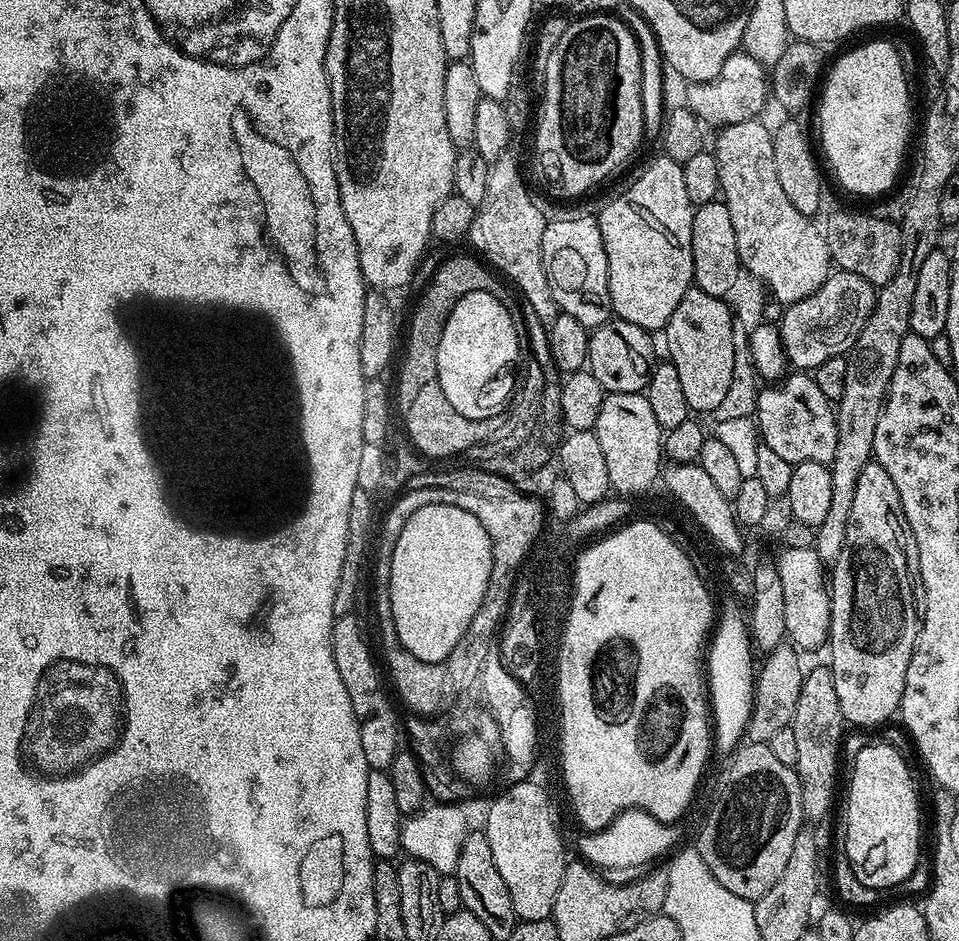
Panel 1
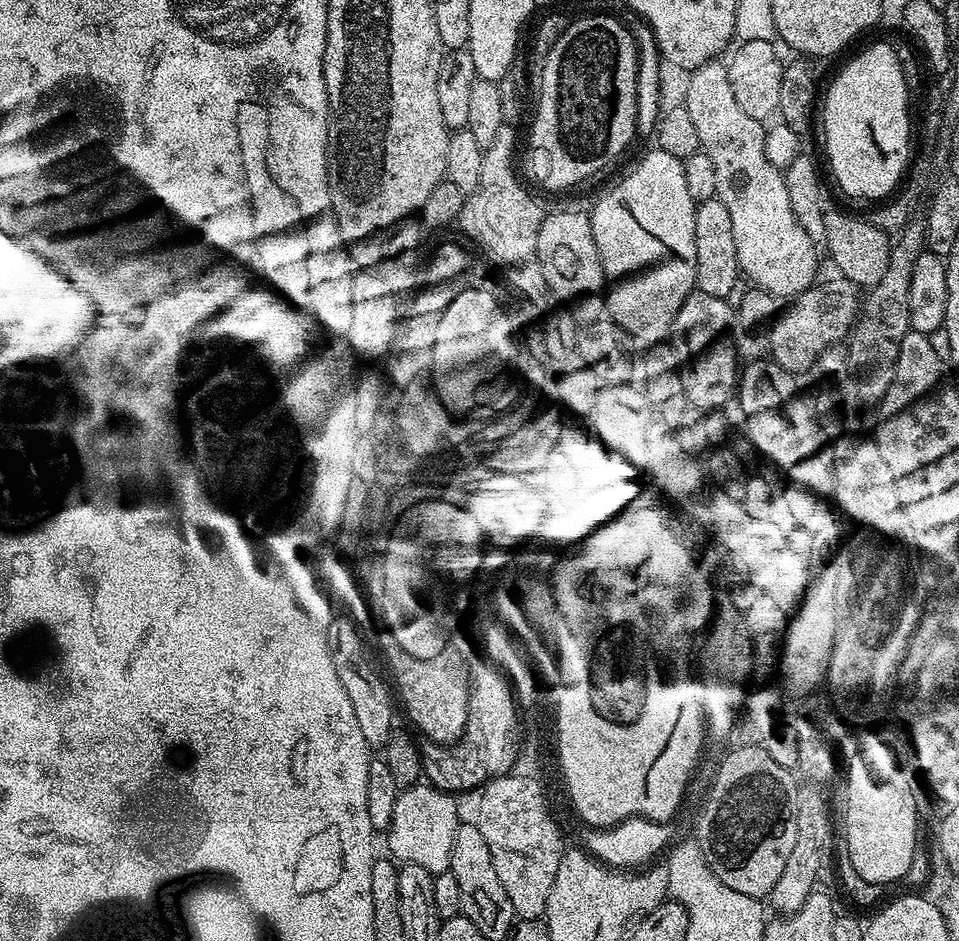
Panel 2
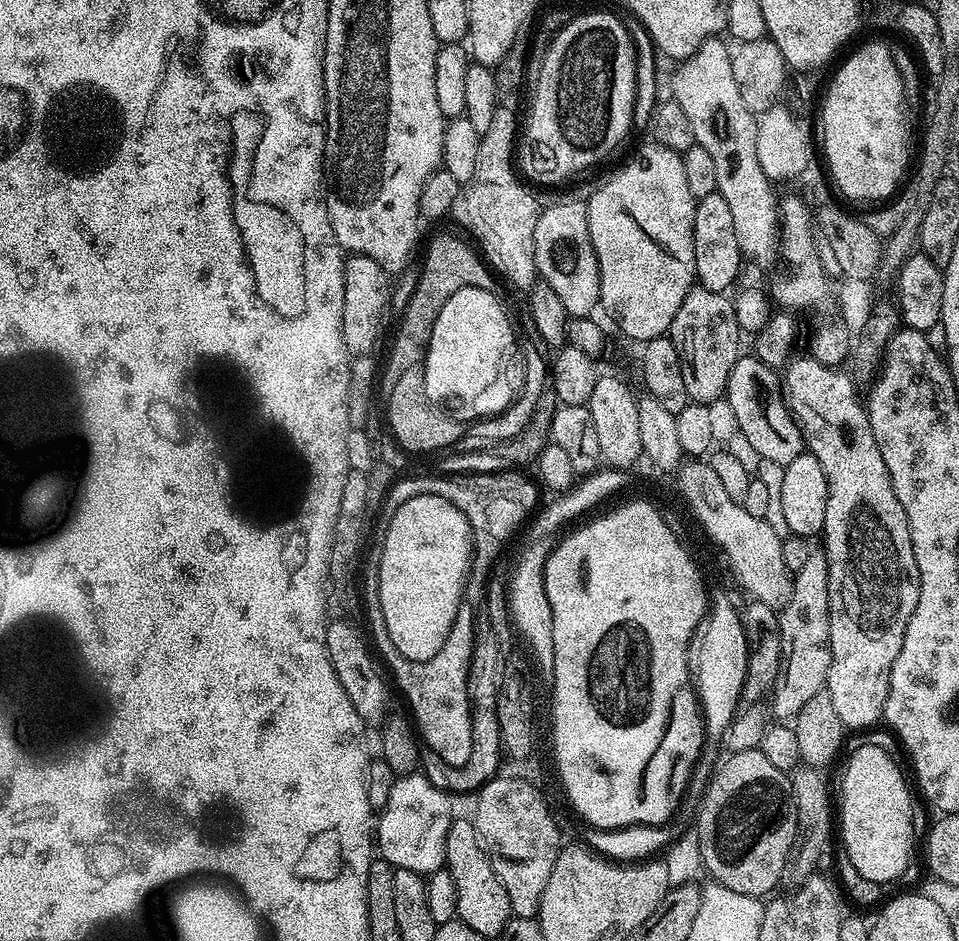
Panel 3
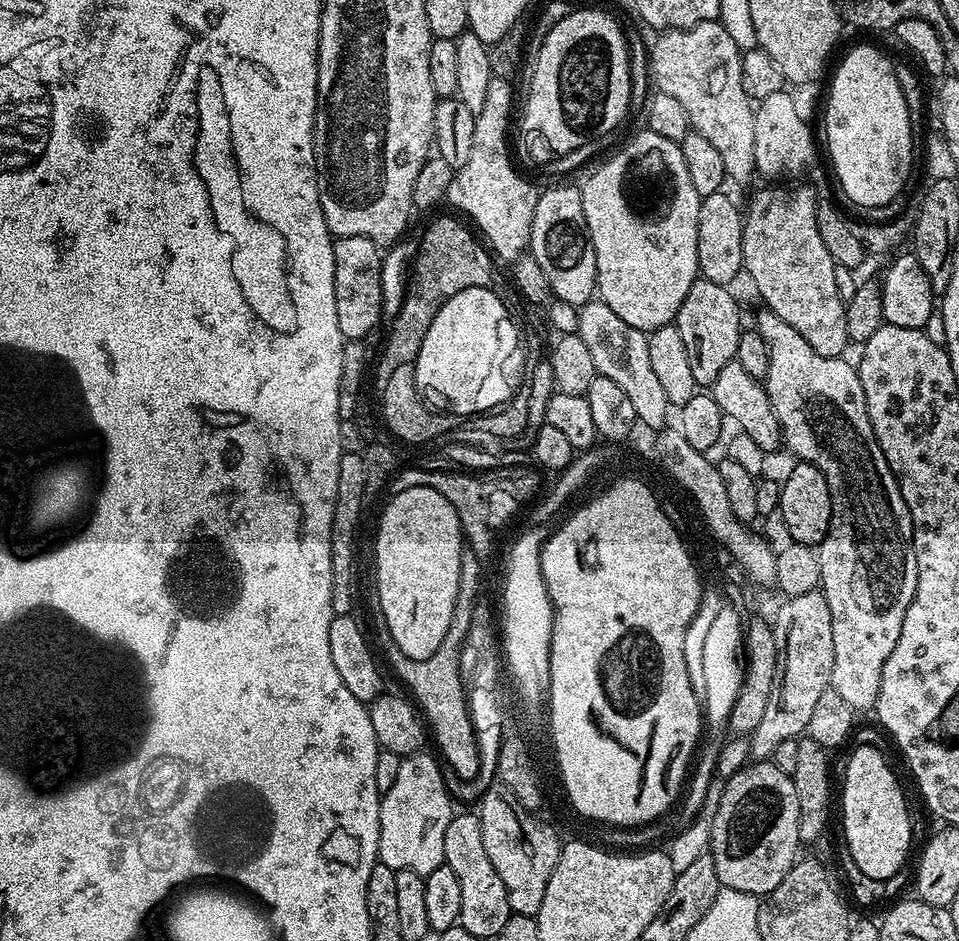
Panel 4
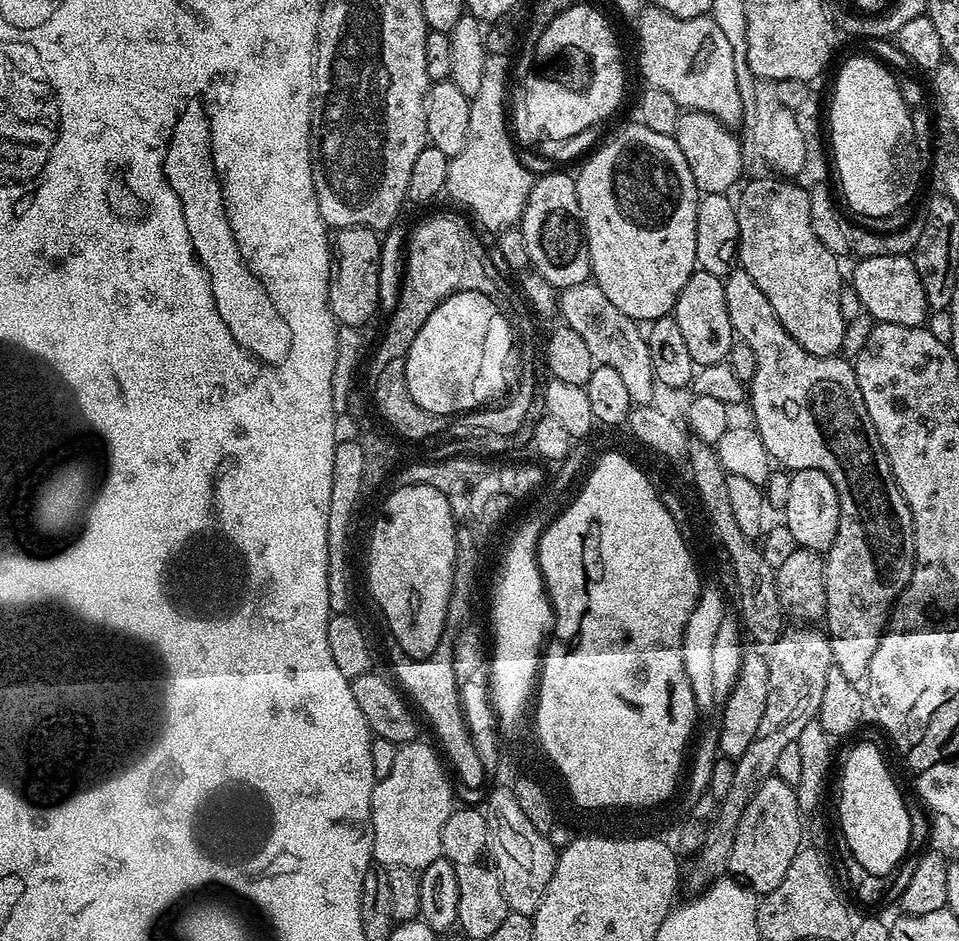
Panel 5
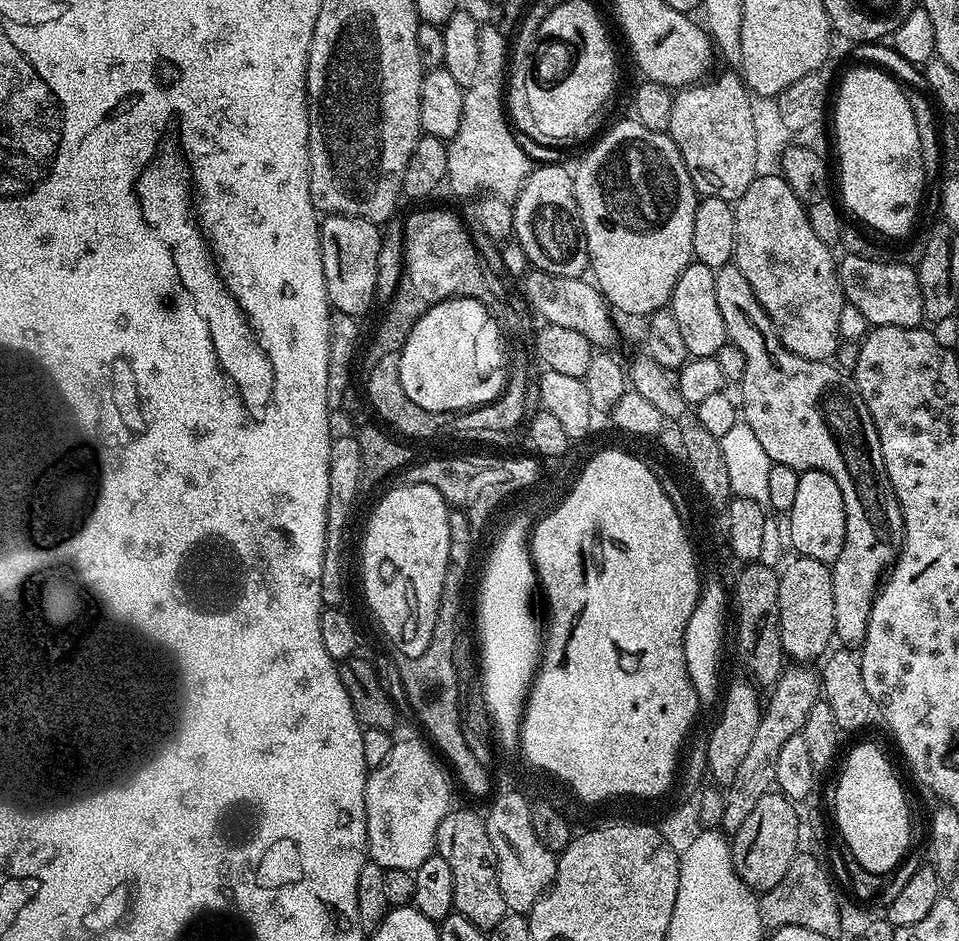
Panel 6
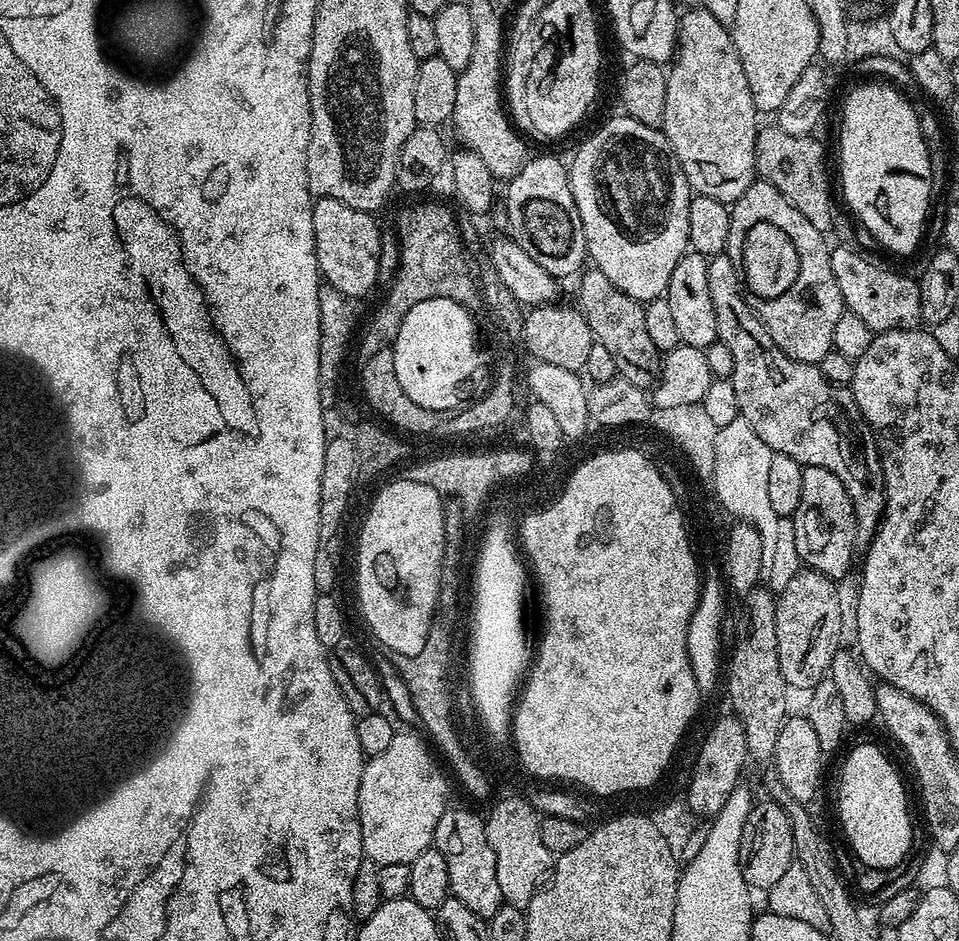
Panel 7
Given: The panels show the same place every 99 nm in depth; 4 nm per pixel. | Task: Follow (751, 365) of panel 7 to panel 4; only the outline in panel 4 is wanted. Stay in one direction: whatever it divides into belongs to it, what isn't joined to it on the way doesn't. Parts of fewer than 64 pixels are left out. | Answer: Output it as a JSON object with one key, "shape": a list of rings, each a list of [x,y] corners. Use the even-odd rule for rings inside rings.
{"shape":[[[761,310],[756,316],[755,331],[760,333],[760,337],[766,342],[768,351],[768,369],[762,378],[762,383],[766,394],[770,398],[770,406],[780,423],[780,434],[783,443],[788,444],[790,451],[796,455],[797,461],[805,464],[812,464],[826,478],[826,486],[830,490],[830,502],[832,503],[832,513],[830,514],[830,530],[826,538],[818,546],[820,558],[820,588],[826,598],[826,606],[830,606],[830,622],[834,626],[834,670],[832,671],[832,683],[830,687],[835,690],[844,701],[846,706],[852,708],[853,713],[860,714],[867,710],[875,709],[878,698],[878,686],[882,682],[882,666],[886,666],[886,658],[890,658],[890,650],[898,646],[898,634],[902,634],[902,618],[906,618],[906,610],[916,593],[918,586],[918,566],[916,565],[916,555],[912,545],[912,519],[910,510],[900,493],[900,487],[896,481],[896,476],[890,470],[886,462],[886,454],[882,454],[882,446],[878,446],[878,438],[874,438],[874,426],[870,426],[870,414],[866,410],[866,394],[862,390],[860,374],[855,363],[852,364],[848,358],[839,356],[823,356],[790,326],[790,322],[782,322],[778,314]]]}

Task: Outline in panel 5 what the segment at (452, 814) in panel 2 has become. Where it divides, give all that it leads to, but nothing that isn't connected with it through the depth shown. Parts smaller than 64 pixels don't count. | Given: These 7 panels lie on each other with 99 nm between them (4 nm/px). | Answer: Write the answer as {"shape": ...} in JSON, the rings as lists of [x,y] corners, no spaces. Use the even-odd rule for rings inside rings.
{"shape":[[[417,738],[399,745],[398,758],[394,758],[390,774],[377,780],[372,791],[372,854],[375,863],[385,869],[422,870],[442,856],[442,826],[446,826],[446,818],[450,818],[454,807],[454,784],[441,753],[431,743],[423,744],[422,740]]]}

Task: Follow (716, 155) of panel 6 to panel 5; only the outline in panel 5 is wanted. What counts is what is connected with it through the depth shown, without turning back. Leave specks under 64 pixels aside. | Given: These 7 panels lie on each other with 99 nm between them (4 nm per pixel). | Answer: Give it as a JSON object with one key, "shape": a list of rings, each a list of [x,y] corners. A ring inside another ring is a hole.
{"shape":[[[681,111],[674,133],[676,145],[678,150],[682,150],[682,158],[686,158],[686,166],[690,166],[690,174],[701,193],[731,193],[731,188],[735,189],[745,175],[746,155],[740,149],[739,142],[728,132],[731,131],[713,116],[707,116],[704,112]]]}

